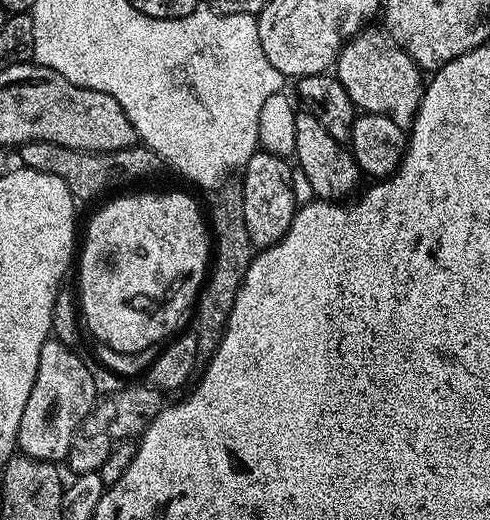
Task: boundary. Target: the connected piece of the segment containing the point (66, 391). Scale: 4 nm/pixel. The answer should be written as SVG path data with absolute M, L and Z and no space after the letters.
M48 339L41 347L37 379L33 383L33 391L29 391L25 412L21 414L17 449L24 457L36 457L38 461L52 463L62 462L79 425L97 404L93 375L89 375L86 360L82 356L79 358L75 351L64 341L54 339Z

